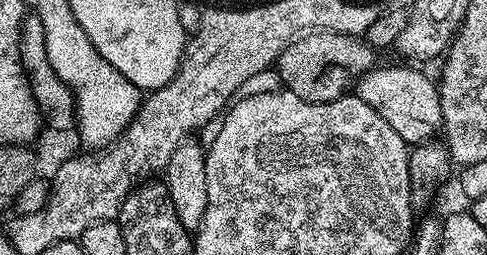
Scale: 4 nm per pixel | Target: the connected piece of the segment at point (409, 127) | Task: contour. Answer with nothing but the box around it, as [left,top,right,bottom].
[354,66,444,144]

